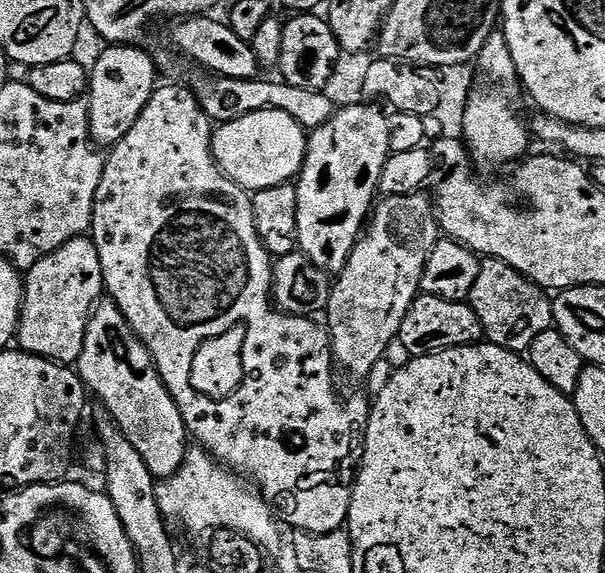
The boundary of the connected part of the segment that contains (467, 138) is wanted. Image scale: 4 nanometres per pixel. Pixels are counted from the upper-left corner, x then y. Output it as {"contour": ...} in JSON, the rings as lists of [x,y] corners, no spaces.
{"contour":[[[497,29],[481,49],[477,60],[477,82],[471,89],[465,109],[461,139],[474,158],[476,155],[487,163],[514,164],[528,154],[529,127],[523,124],[518,111],[520,87],[519,74],[513,65],[513,53],[509,53],[502,30]]]}

